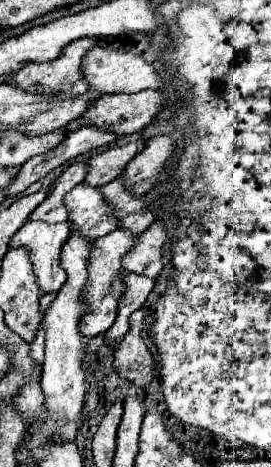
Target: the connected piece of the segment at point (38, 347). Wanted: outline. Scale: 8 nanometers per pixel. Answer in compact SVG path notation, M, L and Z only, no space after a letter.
M40 324L34 342L30 342L30 358L38 368L42 368L42 360L44 360L44 340L46 340L46 330L44 324Z

